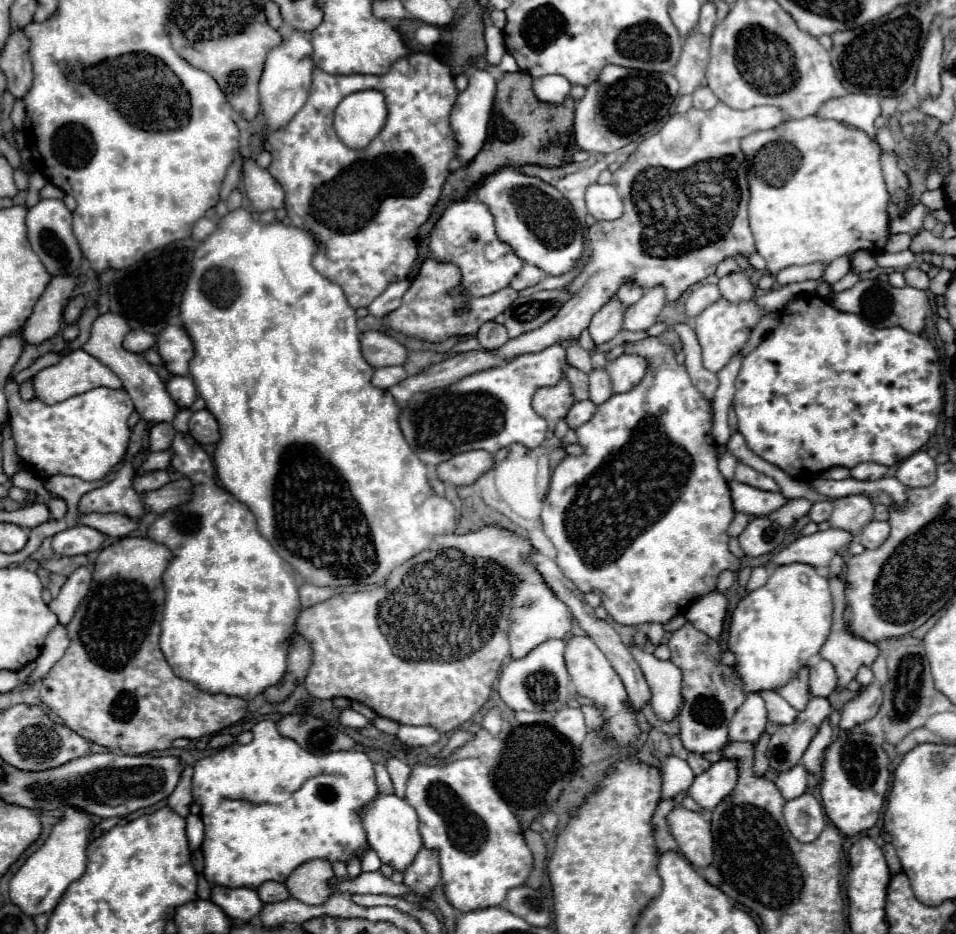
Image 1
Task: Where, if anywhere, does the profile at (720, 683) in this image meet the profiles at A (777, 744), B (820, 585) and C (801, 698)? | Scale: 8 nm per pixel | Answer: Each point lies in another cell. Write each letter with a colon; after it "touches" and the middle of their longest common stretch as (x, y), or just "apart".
A: apart
B: touches (740, 679)
C: apart

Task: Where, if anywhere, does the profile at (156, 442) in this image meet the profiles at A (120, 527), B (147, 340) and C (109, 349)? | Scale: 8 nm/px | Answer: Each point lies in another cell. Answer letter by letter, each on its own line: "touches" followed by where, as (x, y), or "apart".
A: apart
B: apart
C: touches (159, 423)

